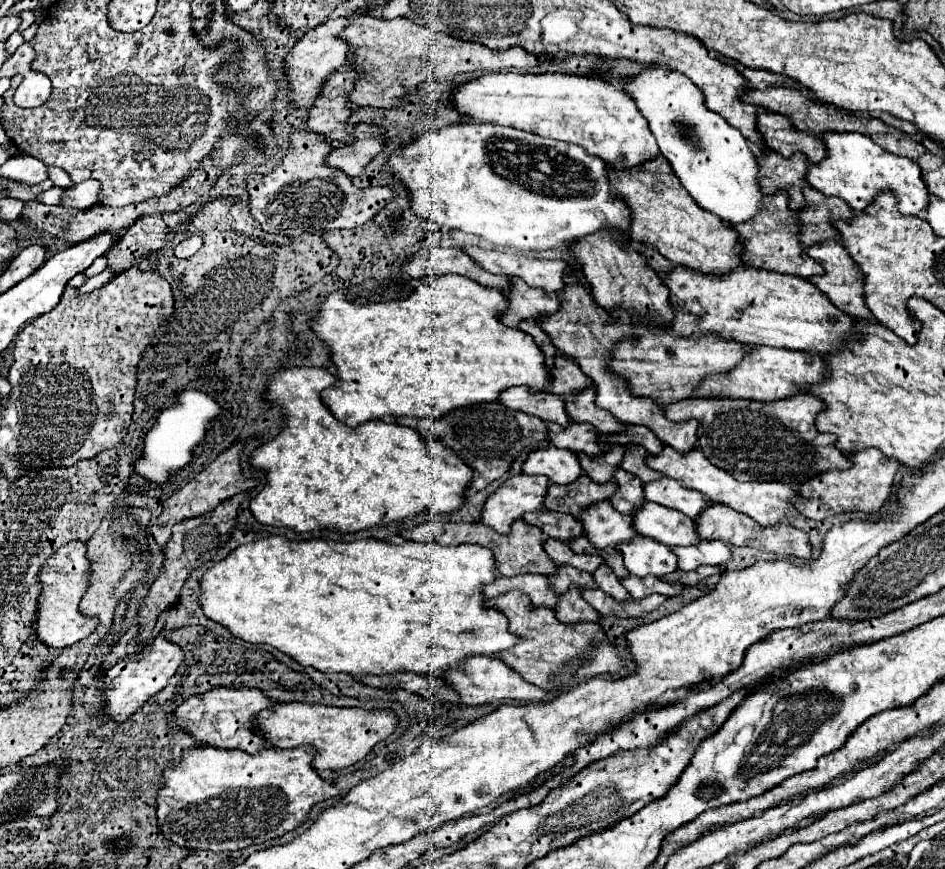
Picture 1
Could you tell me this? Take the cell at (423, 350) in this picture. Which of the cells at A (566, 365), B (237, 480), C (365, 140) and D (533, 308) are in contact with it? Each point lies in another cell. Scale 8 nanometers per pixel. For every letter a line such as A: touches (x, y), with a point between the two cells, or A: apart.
A: touches (548, 378)
B: apart
C: apart
D: touches (501, 311)

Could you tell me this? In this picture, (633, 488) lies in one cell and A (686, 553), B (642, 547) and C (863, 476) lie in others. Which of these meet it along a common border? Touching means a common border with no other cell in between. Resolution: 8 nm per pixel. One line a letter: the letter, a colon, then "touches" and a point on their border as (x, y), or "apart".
A: apart
B: apart
C: apart

